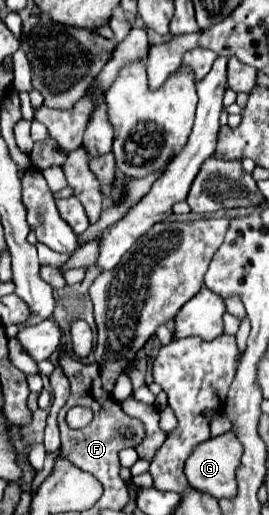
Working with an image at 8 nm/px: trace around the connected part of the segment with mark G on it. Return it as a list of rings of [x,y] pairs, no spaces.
[[[232,431],[206,439],[204,443],[200,443],[200,447],[196,447],[196,451],[192,451],[192,455],[188,457],[188,463],[184,465],[184,473],[188,477],[190,487],[210,493],[216,499],[234,497],[236,495],[234,473],[236,473],[236,467],[240,465],[240,457],[242,457],[242,445]]]

